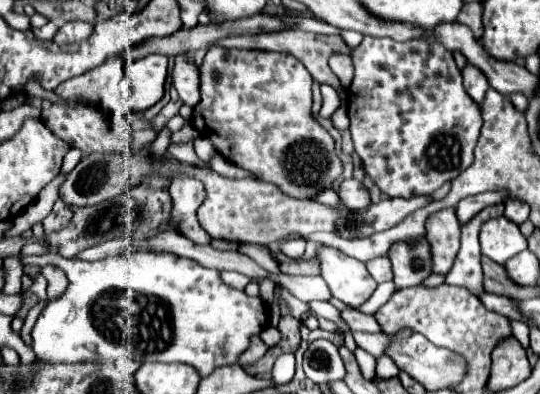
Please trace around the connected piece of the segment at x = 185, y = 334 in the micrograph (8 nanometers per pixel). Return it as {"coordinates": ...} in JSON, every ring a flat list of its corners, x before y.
{"coordinates":[[51,251,45,255,22,256,23,264,31,266,44,267,49,264,59,267,61,271,65,271,67,279,71,281,71,285,67,287,67,291,55,299,49,301,47,307,43,309,43,313,39,315,33,331,31,331,31,347,37,355,37,359,45,361,45,363,79,363,79,361,111,361,111,357,131,357,139,363,145,361,161,361,161,363,187,363,193,365,201,377,213,373,217,367,223,365,233,365,239,355,249,347,249,339,253,335,259,335,265,327,267,327,267,307,261,303,259,297,249,297,243,291,231,289,229,285,225,285,219,279,219,271,215,269,205,269,201,267,197,261,187,259,187,257,179,257,173,253,135,253,135,255,115,255,115,257,105,257,99,261,77,261,77,259,63,259,58,252]]}

